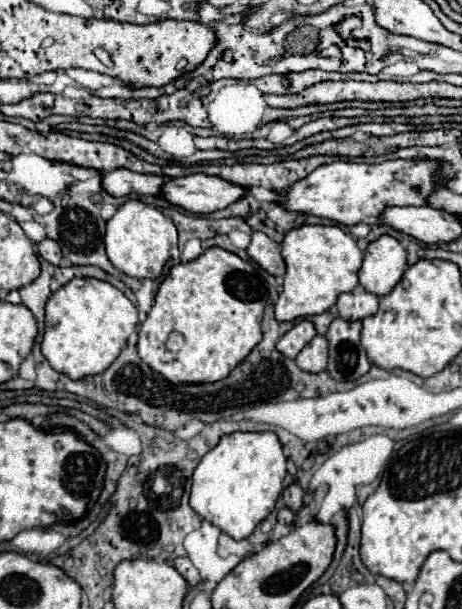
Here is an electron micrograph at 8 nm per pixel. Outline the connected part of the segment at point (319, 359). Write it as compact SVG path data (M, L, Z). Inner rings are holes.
M315 336L295 358L297 366L305 372L321 372L327 364L327 340L325 336Z

